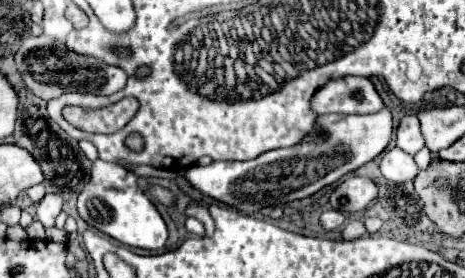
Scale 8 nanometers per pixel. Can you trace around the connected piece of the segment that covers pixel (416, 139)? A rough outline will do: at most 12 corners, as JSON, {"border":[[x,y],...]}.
{"border":[[405,115],[397,147],[415,155],[425,147],[417,115]]}

